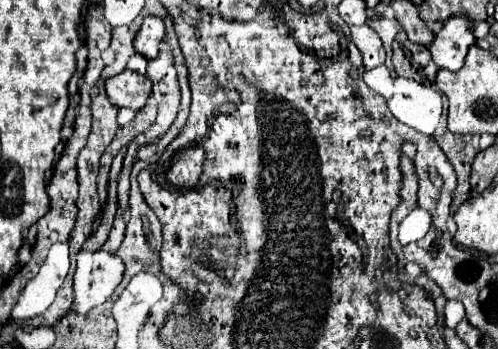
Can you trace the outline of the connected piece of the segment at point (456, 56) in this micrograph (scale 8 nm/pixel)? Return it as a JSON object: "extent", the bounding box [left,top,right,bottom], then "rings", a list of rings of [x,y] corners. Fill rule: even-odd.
{"extent":[430,16,476,72],"rings":[[[452,16],[440,34],[436,34],[434,44],[430,46],[430,54],[440,70],[458,72],[464,66],[464,58],[472,44],[476,44],[476,38],[470,32],[470,20]]]}

